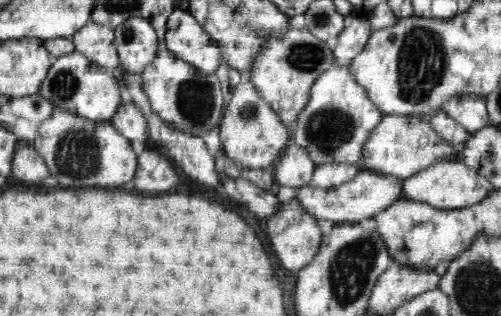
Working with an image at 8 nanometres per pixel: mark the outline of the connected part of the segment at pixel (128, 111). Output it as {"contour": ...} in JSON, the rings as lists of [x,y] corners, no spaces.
{"contour":[[[121,102],[110,123],[118,133],[130,141],[136,156],[144,151],[149,128],[144,115],[133,102]]]}

